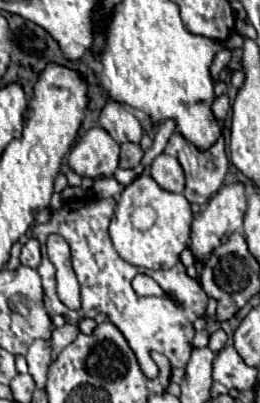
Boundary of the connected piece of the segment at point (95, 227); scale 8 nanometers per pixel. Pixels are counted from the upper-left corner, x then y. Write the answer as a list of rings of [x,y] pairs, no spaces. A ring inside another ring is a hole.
[[[100,198],[100,200],[68,200],[60,210],[50,212],[50,220],[46,224],[34,226],[32,236],[42,246],[42,264],[38,268],[38,274],[42,278],[44,294],[50,298],[50,306],[54,310],[54,284],[56,284],[56,270],[52,262],[46,256],[46,238],[48,234],[60,234],[66,238],[72,250],[72,266],[82,286],[82,316],[94,318],[98,312],[106,312],[110,316],[110,322],[116,324],[116,328],[124,334],[130,348],[134,350],[138,364],[142,372],[148,378],[158,376],[158,368],[150,358],[150,352],[164,354],[172,368],[182,368],[192,352],[192,324],[196,318],[204,316],[208,296],[198,284],[198,280],[192,280],[186,274],[186,268],[178,262],[174,268],[168,270],[140,270],[138,266],[132,266],[124,262],[118,252],[114,250],[110,236],[108,236],[108,224],[116,208],[116,198]],[[136,274],[148,274],[152,276],[160,288],[166,292],[168,298],[140,298],[132,290],[132,278]]]

